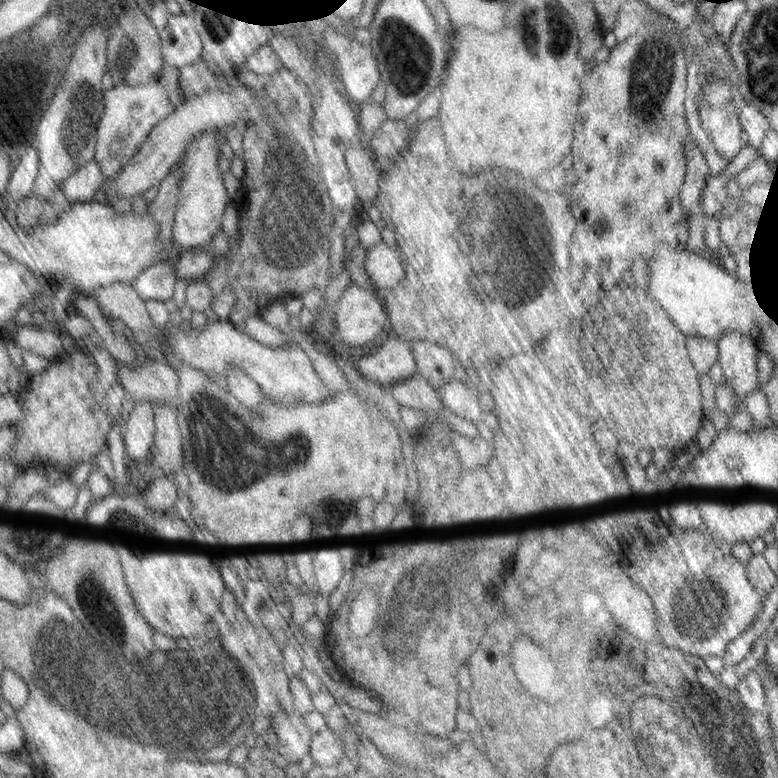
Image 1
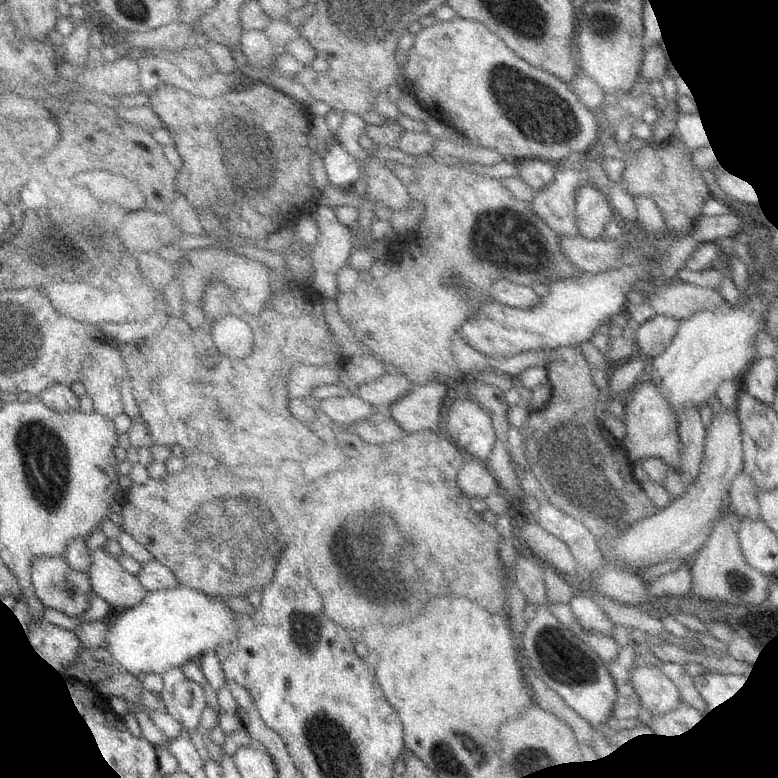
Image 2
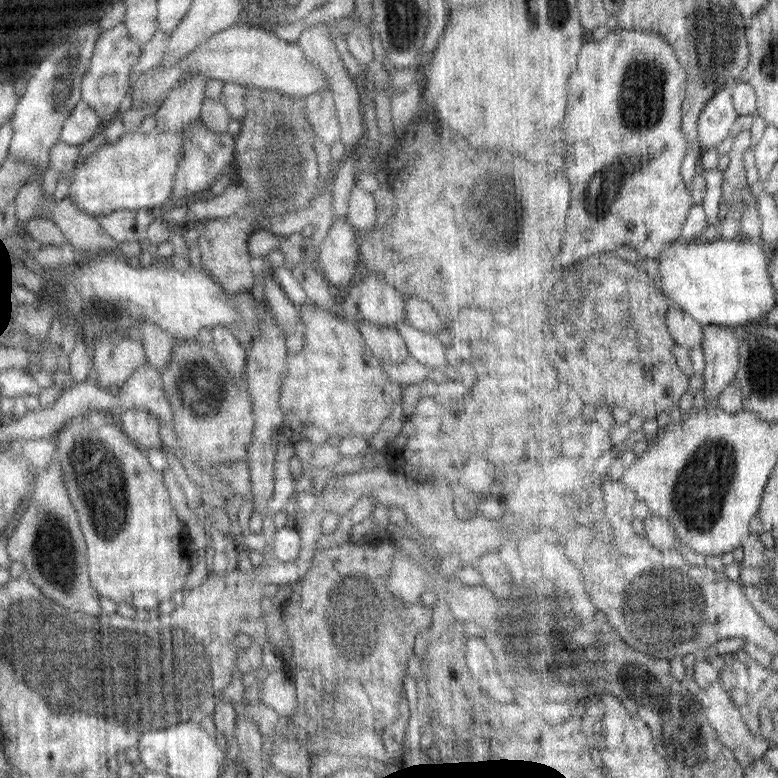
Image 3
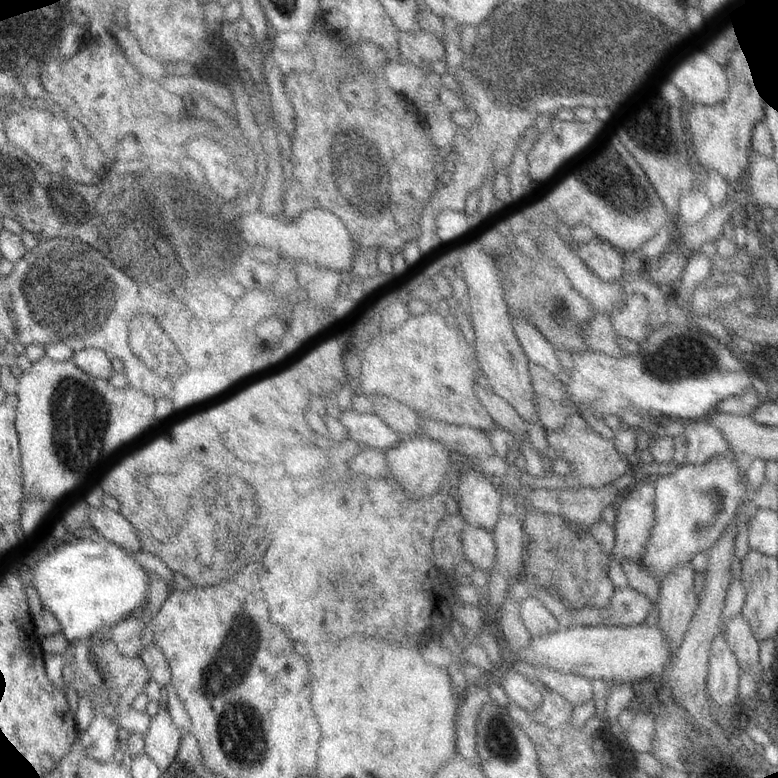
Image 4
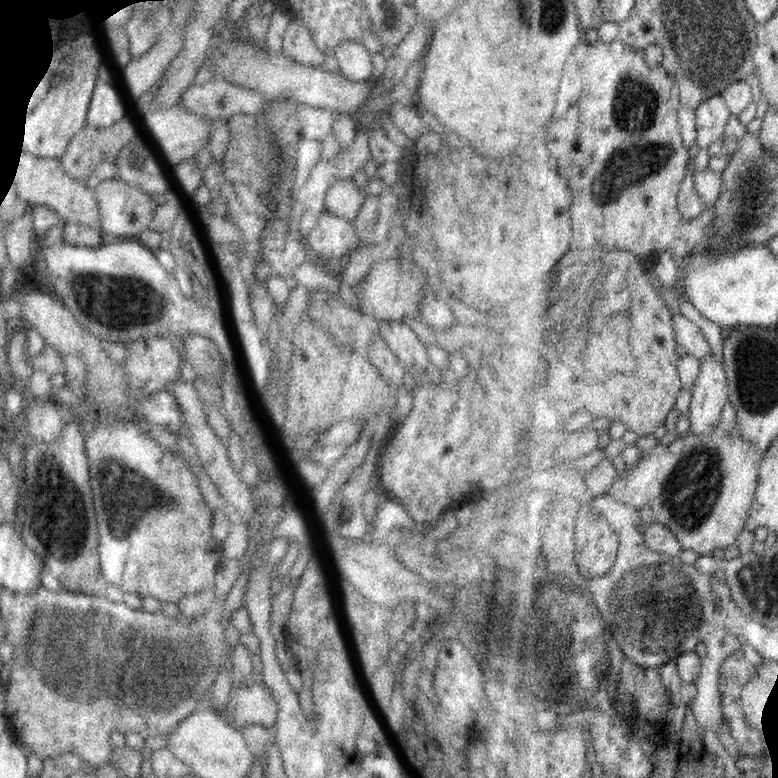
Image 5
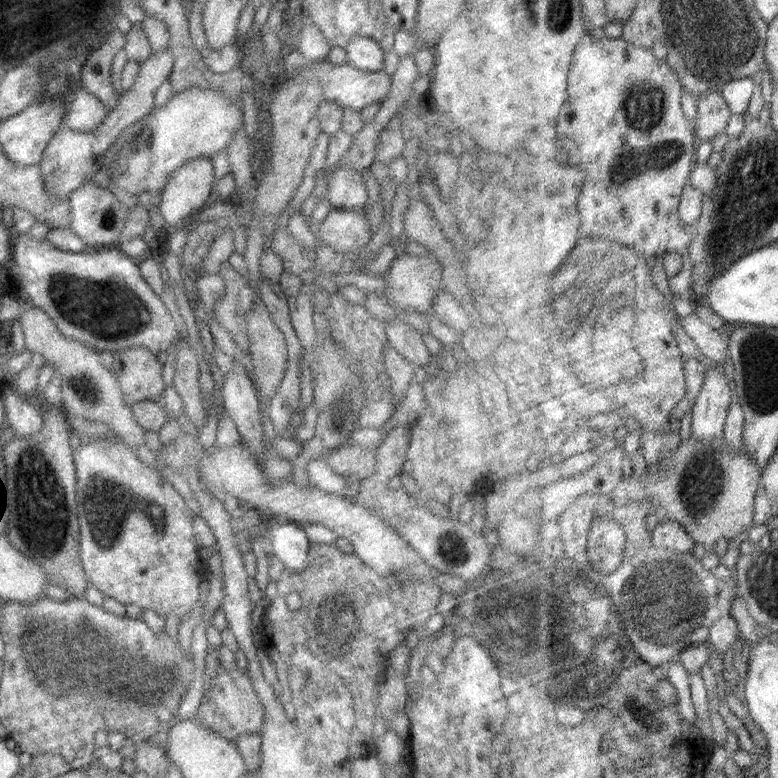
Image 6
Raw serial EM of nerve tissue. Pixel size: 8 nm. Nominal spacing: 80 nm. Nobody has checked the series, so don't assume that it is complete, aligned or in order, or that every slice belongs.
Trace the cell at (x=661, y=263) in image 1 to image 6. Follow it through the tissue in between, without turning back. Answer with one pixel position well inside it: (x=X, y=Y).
(x=764, y=289)

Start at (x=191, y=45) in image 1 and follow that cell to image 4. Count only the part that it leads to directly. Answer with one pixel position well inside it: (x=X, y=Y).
(x=722, y=689)

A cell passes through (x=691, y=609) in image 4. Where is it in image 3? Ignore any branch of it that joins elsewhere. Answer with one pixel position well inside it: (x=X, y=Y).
(x=182, y=106)

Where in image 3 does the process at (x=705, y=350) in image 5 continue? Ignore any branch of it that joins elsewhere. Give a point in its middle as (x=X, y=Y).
(x=687, y=332)

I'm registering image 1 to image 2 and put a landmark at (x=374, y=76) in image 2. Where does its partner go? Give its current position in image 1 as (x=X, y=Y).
(x=249, y=624)

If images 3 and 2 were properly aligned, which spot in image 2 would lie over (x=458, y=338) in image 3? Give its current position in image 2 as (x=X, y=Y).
(x=331, y=435)

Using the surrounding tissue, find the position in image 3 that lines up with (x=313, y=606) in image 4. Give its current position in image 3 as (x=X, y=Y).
(x=530, y=197)

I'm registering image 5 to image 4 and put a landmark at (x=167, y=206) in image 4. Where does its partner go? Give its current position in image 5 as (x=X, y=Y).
(x=528, y=657)

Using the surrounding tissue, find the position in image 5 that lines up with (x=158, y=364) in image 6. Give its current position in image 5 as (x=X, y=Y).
(x=178, y=355)

